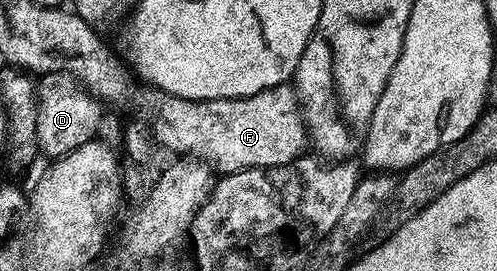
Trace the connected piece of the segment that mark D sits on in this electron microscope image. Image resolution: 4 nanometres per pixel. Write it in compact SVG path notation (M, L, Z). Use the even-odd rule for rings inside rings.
M48 73L43 81L38 85L38 148L50 159L57 159L99 136L104 106L69 73Z

